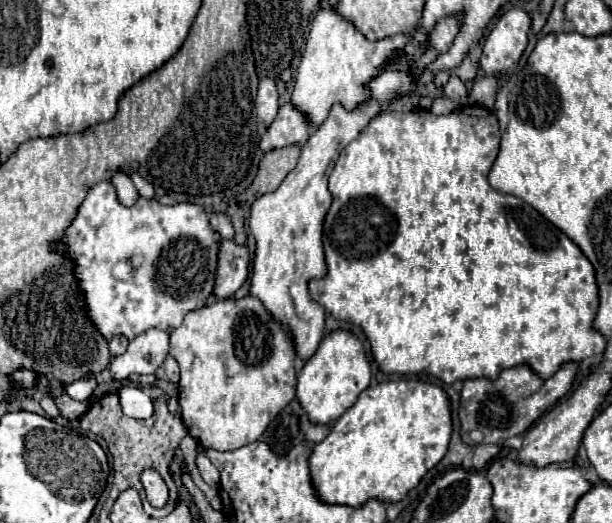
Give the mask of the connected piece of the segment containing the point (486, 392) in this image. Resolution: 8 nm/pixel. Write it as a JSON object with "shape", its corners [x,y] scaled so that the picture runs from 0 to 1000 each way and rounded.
{"shape":[[[925,692],[899,723],[882,723],[879,715],[873,715],[873,707],[863,696],[850,696],[820,707],[807,730],[797,723],[761,727],[755,742],[755,780],[752,780],[755,841],[761,849],[771,849],[765,834],[771,822],[784,822],[791,830],[794,849],[820,849],[833,834],[856,830],[931,746],[944,704],[948,704],[944,692]]]}

